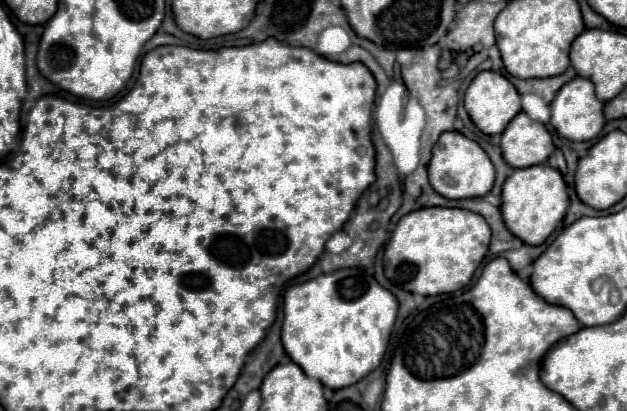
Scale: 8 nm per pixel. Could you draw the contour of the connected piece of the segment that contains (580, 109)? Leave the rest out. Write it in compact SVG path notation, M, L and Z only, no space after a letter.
M577 76L575 80L567 82L551 102L551 124L557 130L559 136L573 140L573 142L585 142L595 136L605 126L605 116L603 116L603 102L597 100L595 96L595 86L591 80Z

